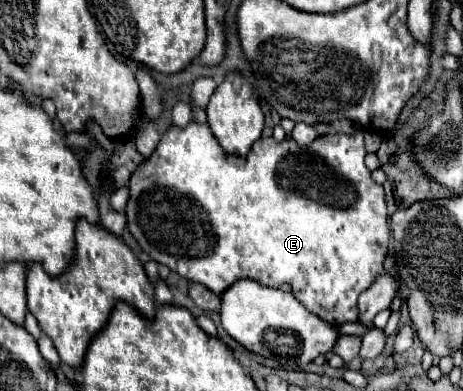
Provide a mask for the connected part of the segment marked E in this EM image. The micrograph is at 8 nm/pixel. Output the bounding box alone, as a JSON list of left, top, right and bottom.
[127,121,389,325]

